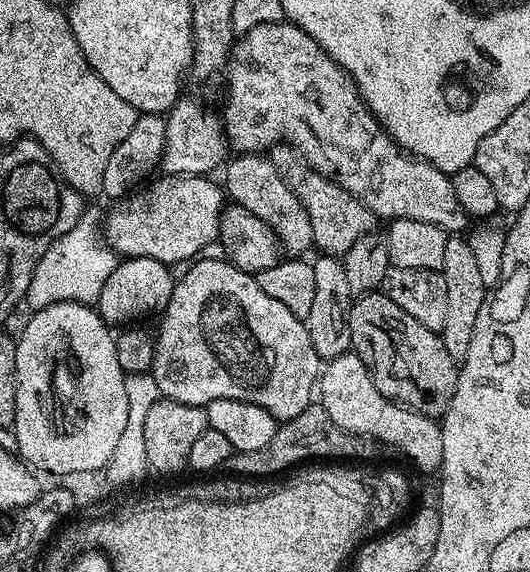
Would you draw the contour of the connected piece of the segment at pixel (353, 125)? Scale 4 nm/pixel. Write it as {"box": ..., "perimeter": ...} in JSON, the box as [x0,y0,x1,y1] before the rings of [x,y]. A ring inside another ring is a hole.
{"box":[223,21,471,233],"perimeter":[[[274,21],[271,23],[255,25],[253,29],[245,35],[240,36],[234,42],[232,51],[229,54],[227,73],[229,71],[229,96],[225,99],[225,111],[223,110],[223,122],[225,125],[225,135],[229,138],[229,146],[237,153],[265,153],[270,147],[277,146],[278,143],[287,143],[297,150],[301,158],[306,159],[316,171],[323,173],[335,185],[347,189],[351,197],[355,197],[378,220],[388,221],[390,219],[410,219],[411,221],[427,221],[427,225],[439,225],[446,233],[461,233],[468,223],[471,223],[470,216],[465,214],[463,205],[459,205],[459,197],[455,197],[453,180],[444,171],[435,169],[433,163],[425,159],[418,159],[416,155],[401,148],[388,133],[381,128],[381,122],[371,113],[369,106],[363,101],[363,97],[357,91],[353,79],[340,65],[334,61],[327,52],[316,43],[313,38],[303,29],[299,29],[295,24],[288,21]]]}

